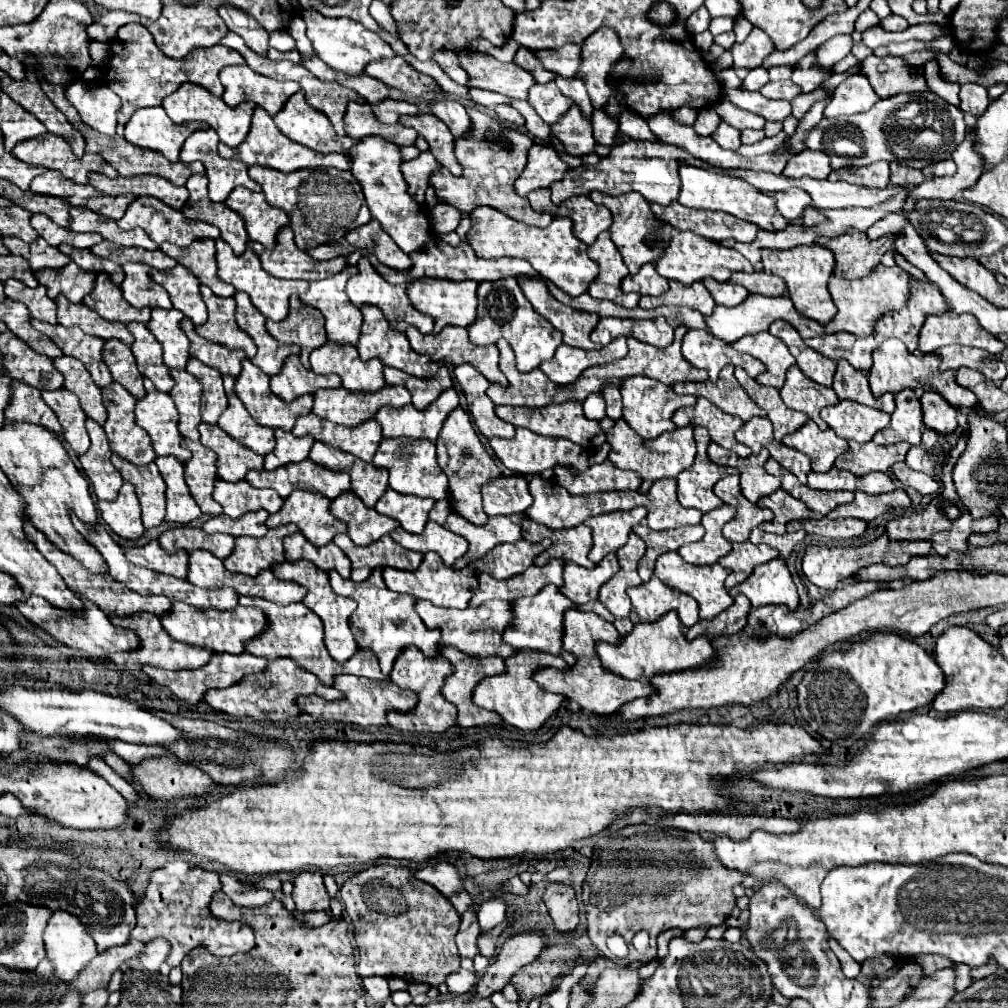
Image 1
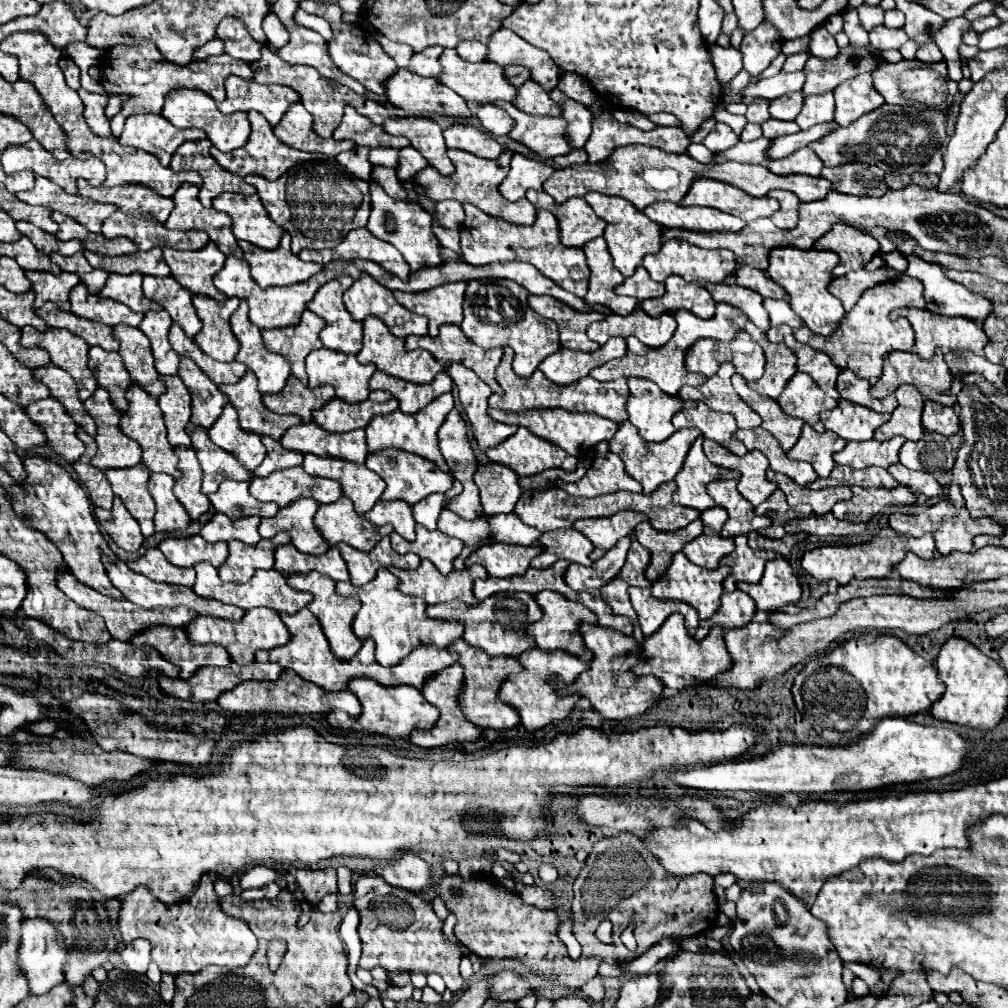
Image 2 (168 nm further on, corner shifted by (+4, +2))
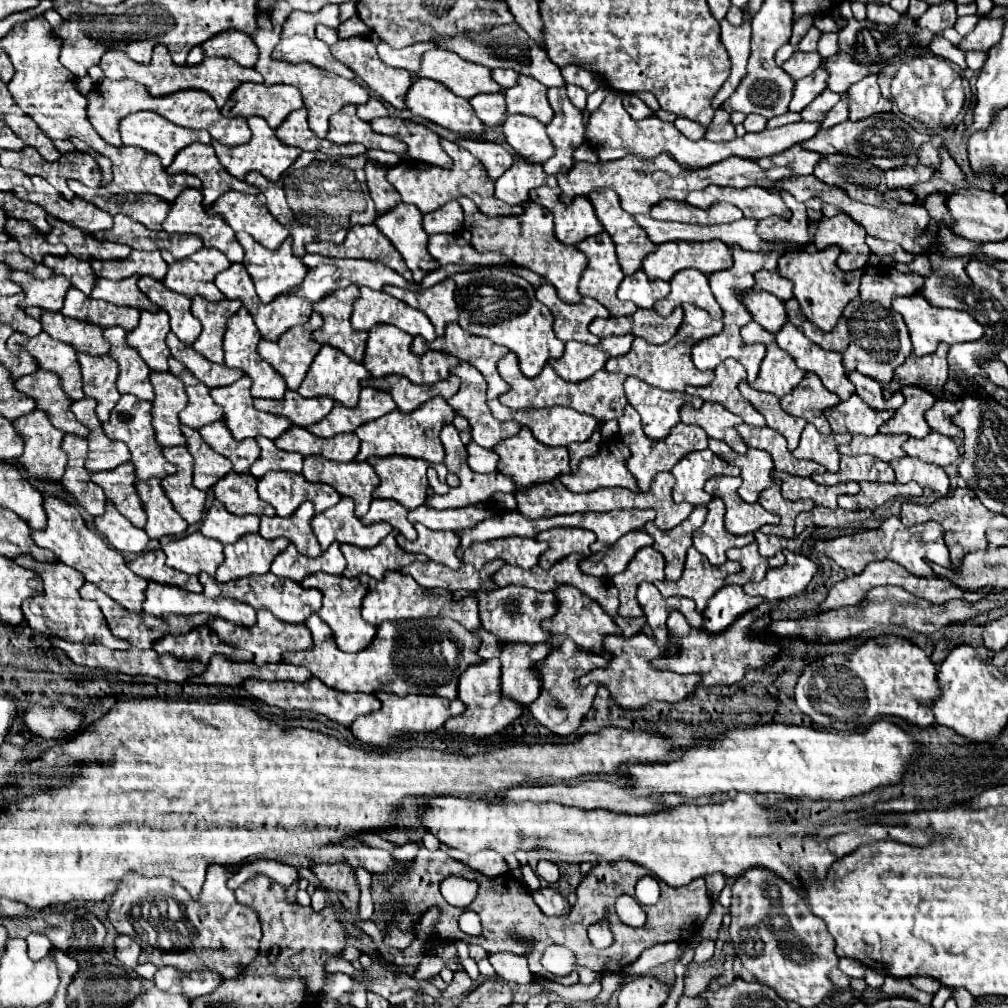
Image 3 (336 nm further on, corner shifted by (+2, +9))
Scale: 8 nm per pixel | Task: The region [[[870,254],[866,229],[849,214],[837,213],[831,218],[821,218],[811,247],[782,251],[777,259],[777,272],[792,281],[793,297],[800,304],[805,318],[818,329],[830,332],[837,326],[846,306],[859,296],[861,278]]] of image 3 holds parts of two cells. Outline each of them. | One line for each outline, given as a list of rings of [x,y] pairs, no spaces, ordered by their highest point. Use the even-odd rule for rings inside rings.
[[[837,213],[831,218],[821,218],[815,231],[813,247],[823,250],[827,246],[838,246],[840,254],[837,265],[844,272],[866,269],[871,254],[867,246],[867,232],[849,214]]]
[[[802,246],[801,249],[785,249],[777,259],[777,272],[793,283],[793,297],[800,304],[807,320],[824,332],[830,332],[837,326],[846,306],[859,296],[859,287],[863,269],[844,272],[837,265],[840,254],[838,246],[827,246],[823,250]]]

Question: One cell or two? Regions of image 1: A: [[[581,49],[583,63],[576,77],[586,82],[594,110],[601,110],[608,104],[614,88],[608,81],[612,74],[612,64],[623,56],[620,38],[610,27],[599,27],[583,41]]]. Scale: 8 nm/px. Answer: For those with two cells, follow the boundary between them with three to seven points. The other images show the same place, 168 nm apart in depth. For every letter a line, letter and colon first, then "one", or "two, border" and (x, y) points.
A: one

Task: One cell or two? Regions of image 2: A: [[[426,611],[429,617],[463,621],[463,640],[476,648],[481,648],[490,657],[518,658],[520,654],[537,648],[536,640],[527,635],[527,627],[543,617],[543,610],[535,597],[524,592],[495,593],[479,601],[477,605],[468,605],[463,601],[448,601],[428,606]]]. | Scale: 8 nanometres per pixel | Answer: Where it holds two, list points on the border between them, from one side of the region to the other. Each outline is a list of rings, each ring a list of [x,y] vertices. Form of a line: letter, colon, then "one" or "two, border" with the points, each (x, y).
A: one

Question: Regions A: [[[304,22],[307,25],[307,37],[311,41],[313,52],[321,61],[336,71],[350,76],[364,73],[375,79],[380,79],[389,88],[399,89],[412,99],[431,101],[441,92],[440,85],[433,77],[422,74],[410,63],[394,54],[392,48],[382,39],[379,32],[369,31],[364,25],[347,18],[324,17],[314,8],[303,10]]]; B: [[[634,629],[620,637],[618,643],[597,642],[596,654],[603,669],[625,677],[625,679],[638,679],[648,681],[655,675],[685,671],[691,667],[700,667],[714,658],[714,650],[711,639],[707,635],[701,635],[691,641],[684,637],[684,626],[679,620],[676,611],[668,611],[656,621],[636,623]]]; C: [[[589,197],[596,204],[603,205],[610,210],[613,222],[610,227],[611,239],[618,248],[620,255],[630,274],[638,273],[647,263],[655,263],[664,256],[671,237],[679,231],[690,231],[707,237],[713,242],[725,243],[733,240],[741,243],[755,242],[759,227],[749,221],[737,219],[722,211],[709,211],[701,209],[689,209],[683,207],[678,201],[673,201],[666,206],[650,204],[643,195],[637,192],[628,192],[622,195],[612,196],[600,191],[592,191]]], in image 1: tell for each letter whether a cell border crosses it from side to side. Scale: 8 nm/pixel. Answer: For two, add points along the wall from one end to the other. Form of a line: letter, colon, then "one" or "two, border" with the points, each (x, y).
A: two, border (393, 53), (388, 57), (373, 59), (363, 69), (363, 72)
B: one
C: two, border (651, 204), (649, 206), (651, 212), (657, 218), (668, 222), (676, 231)

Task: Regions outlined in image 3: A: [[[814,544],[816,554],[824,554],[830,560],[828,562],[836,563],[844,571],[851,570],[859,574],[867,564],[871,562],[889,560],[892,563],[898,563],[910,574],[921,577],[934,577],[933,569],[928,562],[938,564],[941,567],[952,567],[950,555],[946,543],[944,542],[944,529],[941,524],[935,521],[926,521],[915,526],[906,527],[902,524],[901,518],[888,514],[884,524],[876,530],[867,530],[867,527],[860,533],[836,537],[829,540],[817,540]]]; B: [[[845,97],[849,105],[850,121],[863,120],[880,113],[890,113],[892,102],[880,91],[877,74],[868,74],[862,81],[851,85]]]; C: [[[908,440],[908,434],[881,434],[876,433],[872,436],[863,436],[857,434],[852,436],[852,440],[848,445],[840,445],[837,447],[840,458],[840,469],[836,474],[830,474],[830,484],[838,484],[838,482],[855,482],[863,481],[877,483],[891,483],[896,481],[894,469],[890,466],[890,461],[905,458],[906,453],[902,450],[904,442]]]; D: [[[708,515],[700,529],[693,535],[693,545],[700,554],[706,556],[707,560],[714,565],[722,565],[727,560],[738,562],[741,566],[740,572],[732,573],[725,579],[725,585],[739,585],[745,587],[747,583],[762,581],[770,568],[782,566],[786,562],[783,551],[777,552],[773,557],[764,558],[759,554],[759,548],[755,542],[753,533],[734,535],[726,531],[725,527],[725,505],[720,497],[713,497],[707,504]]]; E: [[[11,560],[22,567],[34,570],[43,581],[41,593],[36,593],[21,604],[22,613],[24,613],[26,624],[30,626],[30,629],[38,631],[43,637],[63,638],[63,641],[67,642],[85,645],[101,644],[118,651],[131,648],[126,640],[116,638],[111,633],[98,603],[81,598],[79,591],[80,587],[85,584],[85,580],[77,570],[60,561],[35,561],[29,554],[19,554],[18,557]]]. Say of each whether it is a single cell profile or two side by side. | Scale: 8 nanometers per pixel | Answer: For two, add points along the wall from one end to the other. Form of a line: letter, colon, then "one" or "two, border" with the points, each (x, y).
A: one
B: one
C: two, border (841, 455), (869, 454), (888, 463)
D: two, border (754, 541), (748, 542), (742, 547), (730, 548), (725, 553), (727, 559)
E: one

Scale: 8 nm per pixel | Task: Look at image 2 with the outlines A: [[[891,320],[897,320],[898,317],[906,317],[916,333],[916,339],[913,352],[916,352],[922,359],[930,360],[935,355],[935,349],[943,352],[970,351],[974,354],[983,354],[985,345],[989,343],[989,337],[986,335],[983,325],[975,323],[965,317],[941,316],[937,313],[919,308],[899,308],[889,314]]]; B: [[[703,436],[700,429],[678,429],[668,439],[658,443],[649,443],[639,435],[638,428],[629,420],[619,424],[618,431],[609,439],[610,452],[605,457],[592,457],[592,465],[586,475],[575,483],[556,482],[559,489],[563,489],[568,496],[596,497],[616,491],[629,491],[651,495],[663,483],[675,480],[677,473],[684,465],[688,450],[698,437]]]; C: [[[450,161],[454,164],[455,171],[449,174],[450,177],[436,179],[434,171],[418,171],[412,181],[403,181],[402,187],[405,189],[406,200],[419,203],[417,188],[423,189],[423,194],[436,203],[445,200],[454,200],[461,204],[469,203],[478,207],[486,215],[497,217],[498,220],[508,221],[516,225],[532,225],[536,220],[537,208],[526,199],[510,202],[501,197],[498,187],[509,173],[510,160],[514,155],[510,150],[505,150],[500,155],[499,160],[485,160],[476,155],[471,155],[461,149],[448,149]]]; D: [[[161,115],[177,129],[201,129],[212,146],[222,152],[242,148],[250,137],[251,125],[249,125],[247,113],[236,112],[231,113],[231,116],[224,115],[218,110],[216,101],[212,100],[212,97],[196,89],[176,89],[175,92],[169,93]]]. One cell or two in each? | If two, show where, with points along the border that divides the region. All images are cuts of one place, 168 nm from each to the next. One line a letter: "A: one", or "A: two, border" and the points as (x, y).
A: one
B: two, border (610, 452), (614, 452), (619, 457), (624, 469), (641, 485), (643, 491)
C: one
D: one

